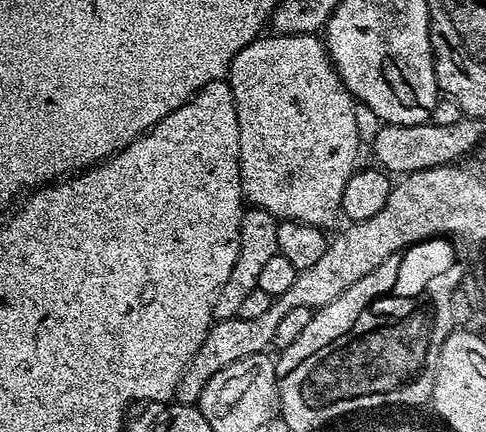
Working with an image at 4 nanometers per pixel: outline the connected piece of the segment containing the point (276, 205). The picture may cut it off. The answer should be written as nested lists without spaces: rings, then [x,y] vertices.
[[[262,34],[235,54],[227,83],[235,98],[239,122],[242,197],[252,207],[267,210],[281,220],[298,220],[328,229],[329,224],[339,220],[343,186],[358,167],[357,147],[362,147],[363,141],[359,130],[355,130],[357,104],[341,81],[324,39],[317,34]]]

